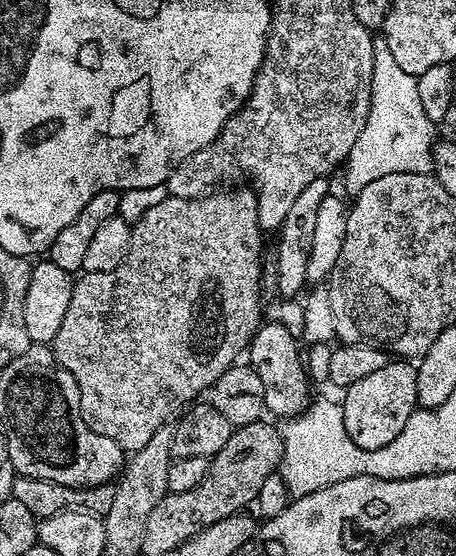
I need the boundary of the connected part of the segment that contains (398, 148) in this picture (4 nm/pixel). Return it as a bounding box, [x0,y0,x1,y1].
[342,44,437,194]

